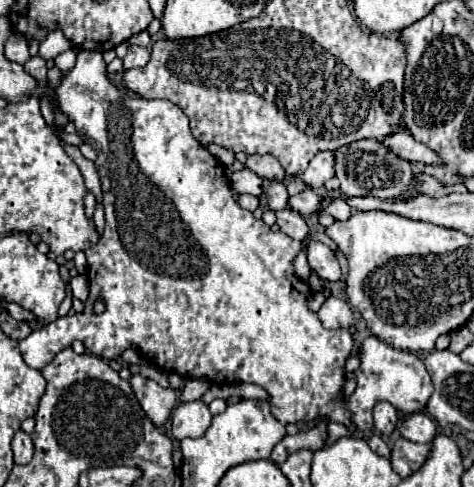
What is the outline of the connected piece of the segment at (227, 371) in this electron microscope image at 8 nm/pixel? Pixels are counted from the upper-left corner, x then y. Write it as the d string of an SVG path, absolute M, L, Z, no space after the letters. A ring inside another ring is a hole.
M79 51L75 67L67 73L67 77L63 77L61 87L57 87L55 91L57 91L57 107L69 115L69 119L77 127L77 133L81 137L85 137L85 143L89 143L97 151L95 167L99 169L99 177L101 177L107 223L105 223L105 231L103 231L103 237L99 239L99 243L85 251L87 267L89 267L87 269L89 299L85 301L85 313L61 317L49 325L43 325L41 329L33 331L29 337L21 339L19 349L21 349L25 363L33 369L41 369L47 363L51 363L51 359L53 359L53 355L57 355L57 351L61 351L63 347L69 347L77 339L83 341L83 345L89 353L93 353L101 359L107 359L107 361L111 361L115 355L121 355L125 349L137 349L143 355L143 359L147 359L149 363L155 363L157 367L161 367L165 371L175 371L183 379L205 379L209 383L255 383L255 385L263 387L269 393L273 417L279 419L283 425L319 421L319 419L329 421L331 419L335 423L343 423L347 429L353 431L351 413L347 409L347 401L343 399L345 361L351 355L353 339L351 339L351 333L347 329L337 329L337 331L325 329L321 325L317 313L313 313L309 309L307 301L309 301L311 289L305 281L301 281L297 277L295 267L293 267L293 259L301 251L301 243L293 241L291 237L287 237L281 231L273 233L263 221L255 219L251 215L251 211L241 209L231 193L231 187L229 187L229 181L225 175L225 167L193 139L193 135L189 131L189 119L185 117L185 113L177 105L173 105L165 99L145 101L139 95L133 95L121 87L115 87L107 79L107 65L101 59L99 51ZM97 301L105 303L105 311L101 315L91 313L91 307Z

